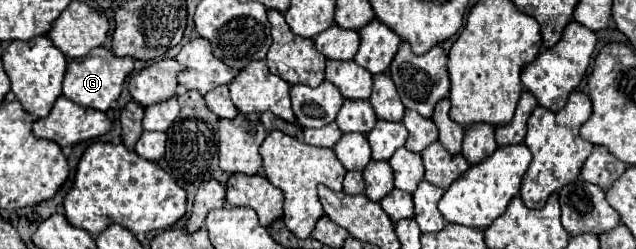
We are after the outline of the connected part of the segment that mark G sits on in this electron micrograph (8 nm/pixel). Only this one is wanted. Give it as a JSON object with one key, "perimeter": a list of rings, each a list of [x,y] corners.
{"perimeter":[[[104,46],[94,48],[86,58],[76,58],[68,64],[68,70],[66,70],[66,76],[62,82],[62,94],[80,106],[106,112],[110,108],[110,104],[114,100],[118,100],[118,96],[122,92],[122,84],[132,70],[134,70],[132,58],[116,58]]]}

